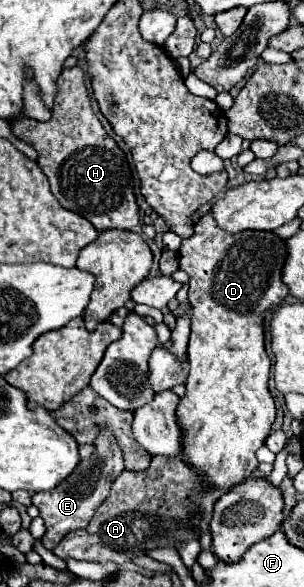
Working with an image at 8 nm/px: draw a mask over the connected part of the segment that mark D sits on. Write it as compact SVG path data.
M206 212L198 224L194 224L194 234L190 238L182 240L182 246L178 250L178 260L180 260L180 268L184 272L188 272L190 276L190 290L188 290L188 300L190 300L190 342L188 342L188 378L186 378L186 394L184 398L180 398L180 404L176 408L176 418L178 424L182 428L182 454L180 458L184 462L188 462L198 476L202 478L202 482L210 488L220 488L220 490L230 490L234 484L244 482L248 476L252 476L252 472L258 468L258 460L256 460L256 450L264 444L266 436L270 434L270 426L276 418L276 408L274 408L274 400L272 394L268 392L268 378L270 378L270 358L264 350L264 312L272 306L272 304L282 304L282 300L288 294L286 284L282 282L282 268L284 268L284 258L286 258L286 246L284 240L274 236L272 232L240 232L240 234L226 234L222 232L216 224L214 218L210 216L210 212Z

